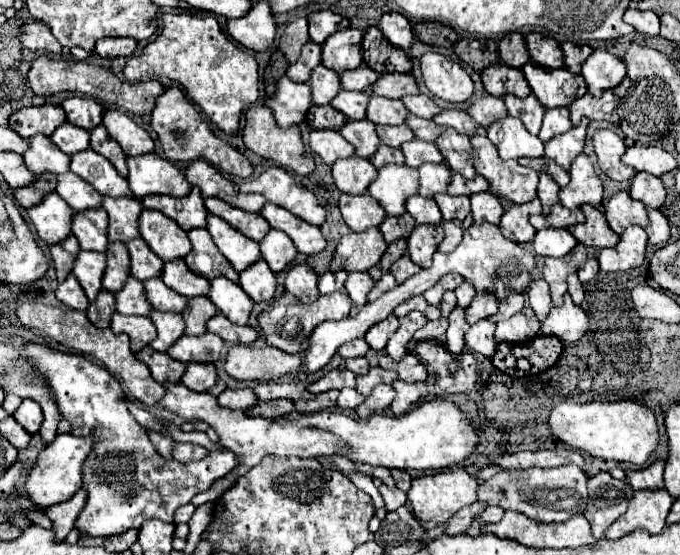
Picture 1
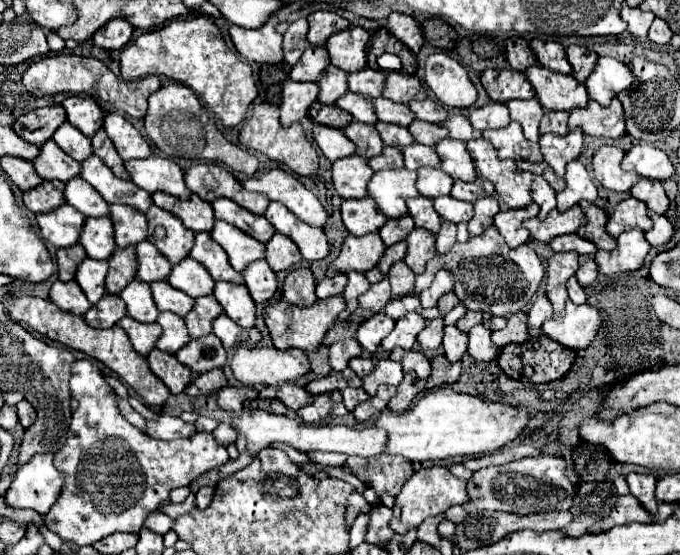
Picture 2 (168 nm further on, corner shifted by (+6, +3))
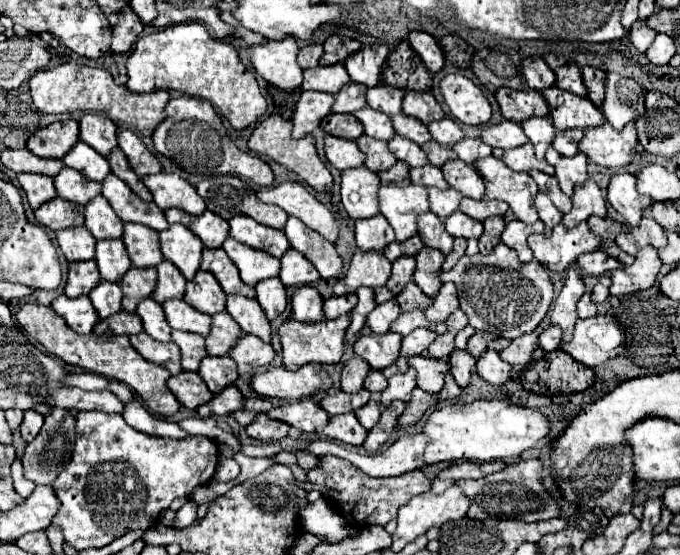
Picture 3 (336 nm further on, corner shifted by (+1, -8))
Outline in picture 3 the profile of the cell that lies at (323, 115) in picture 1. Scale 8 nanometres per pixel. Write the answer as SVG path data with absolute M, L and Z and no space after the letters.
M330 113L322 123L320 127L334 135L334 137L342 137L342 139L352 139L356 141L358 137L364 135L364 127L362 123L354 117L354 115L336 115L336 113Z

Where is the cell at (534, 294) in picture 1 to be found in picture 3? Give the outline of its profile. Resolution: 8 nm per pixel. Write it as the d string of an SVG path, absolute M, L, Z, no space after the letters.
M550 325L548 329L544 329L540 333L540 351L548 353L548 351L558 349L560 347L560 339L562 339L562 331L558 331L558 327Z

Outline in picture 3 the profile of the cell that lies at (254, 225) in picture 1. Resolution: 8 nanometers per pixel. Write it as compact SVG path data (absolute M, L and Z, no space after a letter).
M234 215L228 223L230 223L230 237L248 247L262 249L278 259L290 249L290 243L286 239L284 231L260 225L252 217Z

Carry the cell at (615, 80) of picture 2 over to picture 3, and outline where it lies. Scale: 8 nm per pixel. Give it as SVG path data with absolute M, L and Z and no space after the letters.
M608 73L602 113L616 131L622 131L626 123L636 121L640 115L646 113L644 89L632 79Z

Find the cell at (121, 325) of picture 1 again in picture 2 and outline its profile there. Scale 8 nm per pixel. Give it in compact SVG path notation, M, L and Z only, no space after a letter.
M125 316L125 318L121 318L117 324L127 332L127 336L129 336L129 340L131 340L135 352L139 352L139 354L143 354L143 356L153 350L155 340L157 340L157 336L161 334L161 326L159 326L157 322L153 322L153 324L143 324L143 322L137 322L137 320Z

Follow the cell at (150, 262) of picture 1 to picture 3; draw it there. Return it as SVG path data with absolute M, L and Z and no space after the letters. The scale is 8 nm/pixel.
M164 261L156 269L158 269L158 285L152 293L152 299L158 303L164 303L166 299L182 299L186 291L186 279L180 275L178 267L170 261Z

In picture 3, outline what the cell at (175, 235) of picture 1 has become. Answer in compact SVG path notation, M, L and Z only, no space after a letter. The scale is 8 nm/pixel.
M176 223L160 233L160 243L164 257L172 261L188 281L192 281L200 269L200 257L204 249L202 241L188 227Z

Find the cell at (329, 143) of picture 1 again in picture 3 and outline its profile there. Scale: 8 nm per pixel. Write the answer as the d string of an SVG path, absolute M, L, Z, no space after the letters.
M326 135L326 149L324 151L326 151L328 161L340 171L360 167L364 163L364 153L358 149L356 141Z

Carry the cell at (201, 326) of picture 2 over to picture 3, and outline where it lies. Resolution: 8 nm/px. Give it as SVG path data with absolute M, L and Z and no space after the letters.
M226 311L212 315L212 329L210 335L206 337L206 351L208 355L224 357L232 351L232 347L240 337L242 337L242 329Z

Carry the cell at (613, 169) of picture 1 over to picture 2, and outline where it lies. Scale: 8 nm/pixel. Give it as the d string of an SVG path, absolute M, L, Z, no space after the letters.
M601 146L595 154L593 154L593 172L595 178L609 190L615 192L627 192L635 182L637 182L637 174L635 172L625 172L621 168L621 160L623 160L623 150L617 146Z

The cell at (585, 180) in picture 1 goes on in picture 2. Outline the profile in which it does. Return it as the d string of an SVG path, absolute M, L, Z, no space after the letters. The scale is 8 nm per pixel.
M573 160L567 164L567 174L565 174L565 190L557 194L557 210L569 210L571 206L575 206L579 200L587 200L587 202L595 202L597 198L597 188L593 184L593 180L589 178L587 168L579 162Z

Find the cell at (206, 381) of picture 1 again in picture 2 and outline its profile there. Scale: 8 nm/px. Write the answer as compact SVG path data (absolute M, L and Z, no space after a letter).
M209 370L209 372L199 374L193 380L193 384L199 388L201 394L211 394L211 392L217 392L219 388L227 386L227 380L225 380L223 370Z

